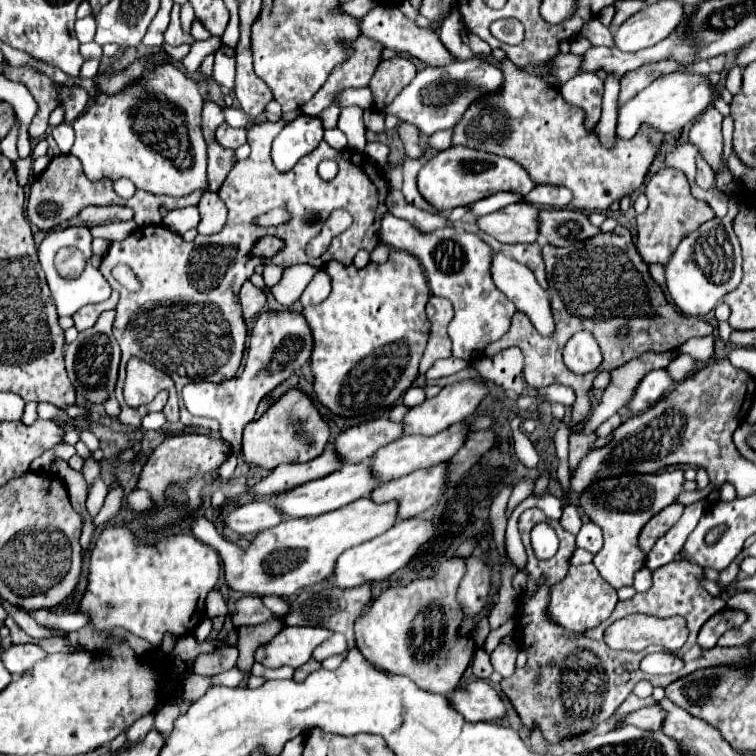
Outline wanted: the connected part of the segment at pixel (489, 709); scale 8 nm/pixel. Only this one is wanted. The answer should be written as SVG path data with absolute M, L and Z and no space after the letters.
M474 681L466 689L448 695L448 701L466 721L502 721L506 719L504 697L488 681Z

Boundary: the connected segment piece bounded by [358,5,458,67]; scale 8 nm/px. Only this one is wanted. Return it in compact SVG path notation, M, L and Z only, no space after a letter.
M376 5L372 7L360 21L360 33L368 35L380 43L384 43L384 47L392 47L400 53L412 55L420 61L424 61L426 65L436 65L436 67L444 67L450 65L452 61L458 61L456 57L452 57L452 53L448 53L448 49L444 49L444 43L440 41L438 33L434 33L432 29L422 29L416 27L410 19L404 17L404 13L396 7L396 5Z

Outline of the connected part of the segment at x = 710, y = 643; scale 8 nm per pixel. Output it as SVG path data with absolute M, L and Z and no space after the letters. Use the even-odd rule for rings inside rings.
M724 609L720 611L718 615L710 617L704 627L700 629L700 635L698 635L698 643L702 647L714 647L718 637L728 631L728 629L734 629L734 627L740 627L744 623L746 615L742 611L734 611L734 609Z

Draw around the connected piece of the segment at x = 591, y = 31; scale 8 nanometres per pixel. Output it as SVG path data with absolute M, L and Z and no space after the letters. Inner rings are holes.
M598 19L588 21L588 23L582 27L582 35L584 35L592 45L604 45L604 47L610 47L610 49L614 47L610 29L604 27Z

